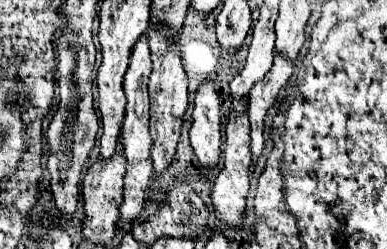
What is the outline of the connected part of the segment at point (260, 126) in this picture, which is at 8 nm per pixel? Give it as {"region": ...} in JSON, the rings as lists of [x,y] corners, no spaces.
{"region":[[[275,52],[275,62],[271,72],[259,82],[255,84],[255,88],[251,90],[251,100],[249,100],[249,122],[251,122],[251,168],[249,172],[255,170],[257,166],[257,158],[263,152],[263,130],[265,130],[265,116],[269,112],[269,108],[277,102],[277,96],[281,92],[281,88],[285,88],[285,84],[289,82],[293,74],[293,64],[291,60],[287,60],[285,56],[277,56]]]}

